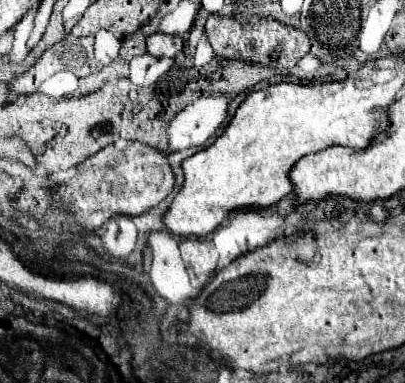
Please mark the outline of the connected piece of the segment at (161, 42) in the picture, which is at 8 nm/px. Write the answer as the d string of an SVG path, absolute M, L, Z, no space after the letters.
M150 34L146 38L146 48L152 56L168 56L168 58L174 58L178 50L184 48L184 40L180 36L172 36L172 34Z

